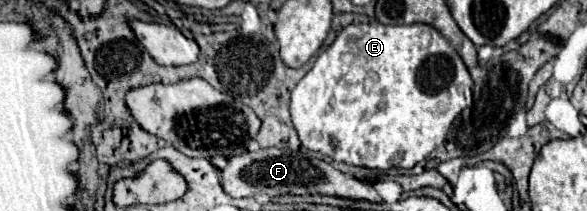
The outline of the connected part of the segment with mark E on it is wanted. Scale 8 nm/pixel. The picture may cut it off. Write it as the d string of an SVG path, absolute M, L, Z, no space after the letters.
M358 23L344 27L292 89L290 115L300 143L310 151L368 169L412 169L444 143L454 117L473 105L472 87L473 81L462 57L432 25Z

